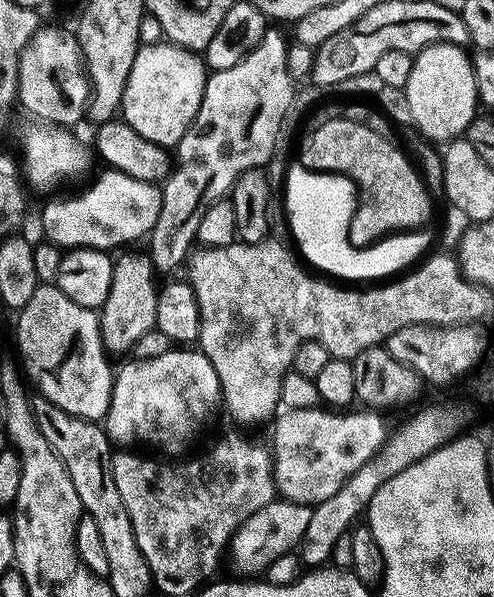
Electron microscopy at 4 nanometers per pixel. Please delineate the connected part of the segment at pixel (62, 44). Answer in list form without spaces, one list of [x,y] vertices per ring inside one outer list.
[[[41,26],[37,28],[36,33],[29,38],[27,46],[22,50],[20,55],[20,61],[18,62],[18,82],[16,83],[16,91],[18,93],[18,104],[21,104],[30,115],[36,116],[37,121],[47,122],[55,124],[57,126],[76,126],[79,120],[83,121],[86,116],[86,109],[90,99],[90,81],[86,75],[86,69],[84,61],[80,54],[80,43],[77,42],[75,35],[71,31],[68,32],[64,28],[47,28],[47,26]]]

